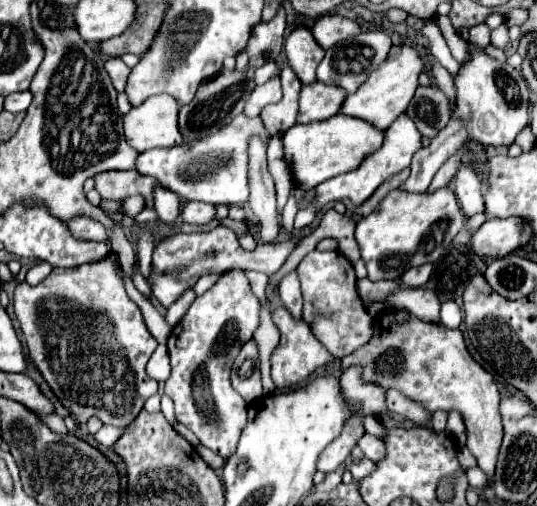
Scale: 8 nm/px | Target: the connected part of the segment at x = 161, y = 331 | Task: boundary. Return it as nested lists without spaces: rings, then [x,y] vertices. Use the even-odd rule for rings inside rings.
[[[119,268],[119,274],[123,276],[123,280],[125,280],[125,288],[127,288],[127,292],[129,292],[129,296],[143,308],[143,314],[145,314],[145,320],[147,320],[147,328],[149,328],[149,332],[155,336],[155,340],[159,342],[159,344],[167,344],[167,338],[169,338],[169,334],[171,334],[171,326],[167,324],[167,320],[151,306],[151,302],[147,302],[147,298],[145,296],[141,296],[139,294],[139,290],[125,278],[125,274],[123,274],[123,270]]]

